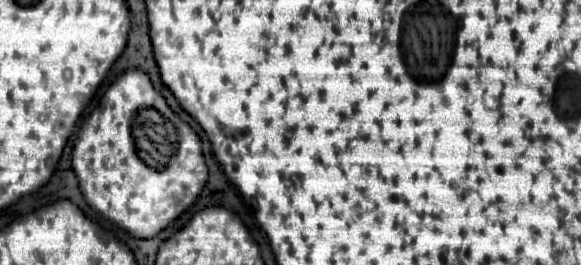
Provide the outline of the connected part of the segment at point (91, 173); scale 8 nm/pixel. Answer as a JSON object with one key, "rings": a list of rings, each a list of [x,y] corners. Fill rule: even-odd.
{"rings":[[[126,70],[118,76],[102,96],[98,108],[82,124],[72,152],[72,170],[76,172],[76,178],[80,176],[78,184],[88,206],[118,224],[122,230],[130,232],[134,238],[158,236],[160,230],[172,224],[196,202],[208,180],[200,138],[168,108],[162,94],[154,90],[150,78],[142,70]],[[142,106],[162,110],[162,114],[178,126],[178,154],[164,170],[148,168],[134,152],[130,122]]]}

